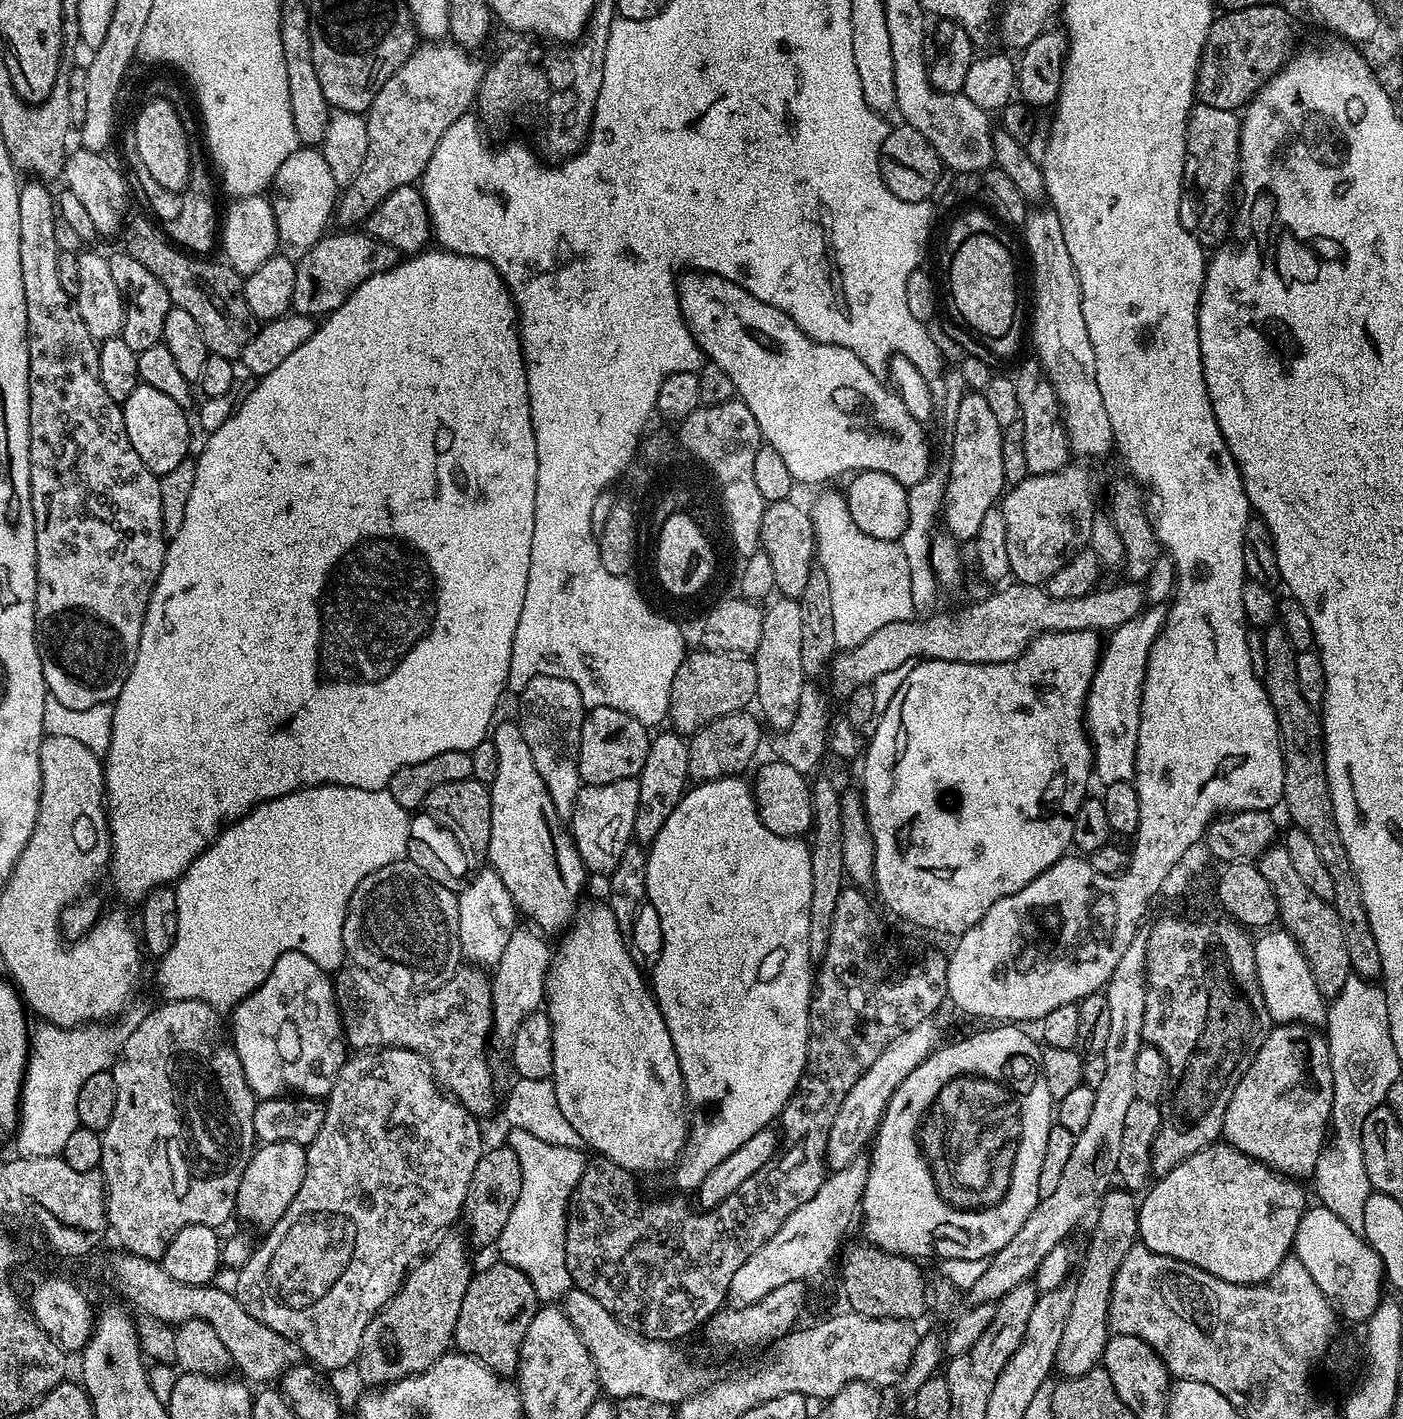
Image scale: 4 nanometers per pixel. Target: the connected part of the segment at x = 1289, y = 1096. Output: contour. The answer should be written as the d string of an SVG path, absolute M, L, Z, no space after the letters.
M1276 1024L1266 1042L1262 1042L1254 1062L1250 1062L1246 1074L1242 1074L1242 1082L1238 1082L1238 1086L1234 1086L1234 1094L1230 1094L1223 1139L1242 1154L1262 1161L1267 1168L1291 1176L1297 1182L1307 1181L1315 1174L1318 1158L1326 1147L1333 1098L1334 1082L1325 1033L1306 1024Z

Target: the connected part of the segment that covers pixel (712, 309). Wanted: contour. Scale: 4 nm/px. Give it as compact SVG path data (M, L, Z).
M685 271L678 280L678 295L680 297L680 313L684 315L684 325L690 330L697 349L703 355L705 352L708 355L705 357L711 363L722 366L722 370L726 370L726 374L730 374L730 382L734 382L736 387L736 396L748 407L750 414L754 414L754 422L758 422L763 443L774 446L774 450L778 450L778 455L785 460L786 467L789 468L792 479L797 485L824 484L831 476L840 476L843 472L852 474L869 472L870 470L878 470L882 474L890 474L890 478L898 478L898 482L902 482L906 486L922 482L929 476L928 440L924 437L925 425L913 418L910 410L906 410L906 406L900 401L895 391L885 381L884 385L880 381L881 377L877 373L871 372L864 365L862 358L858 358L850 350L846 350L842 346L823 344L817 340L812 340L782 310L778 310L774 306L754 298L754 294L750 294L742 286L738 286L734 282L730 282L713 272Z

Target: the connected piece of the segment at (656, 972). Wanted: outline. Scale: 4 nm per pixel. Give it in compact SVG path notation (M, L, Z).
M723 776L721 780L706 780L689 787L683 798L674 806L674 814L666 818L666 826L658 830L658 838L654 838L647 849L648 865L646 866L646 900L656 911L660 919L660 932L664 941L660 944L660 957L650 972L650 987L660 1008L662 1018L666 1022L666 1030L670 1030L670 1042L674 1042L674 1054L678 1054L678 1066L684 1079L684 1095L691 1108L688 1140L684 1151L675 1165L676 1184L680 1188L699 1189L700 1183L742 1142L754 1138L758 1130L769 1127L783 1112L786 1102L794 1094L798 1082L802 1078L802 1070L806 1066L808 1053L808 1007L814 991L814 961L810 954L810 854L811 847L803 839L795 836L779 836L770 834L766 826L762 826L762 818L756 809L756 799L752 796L752 785L740 776Z

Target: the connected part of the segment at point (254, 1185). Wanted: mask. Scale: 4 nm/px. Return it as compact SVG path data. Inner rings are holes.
M274 1142L260 1144L255 1149L242 1174L242 1182L238 1182L235 1215L241 1216L248 1224L267 1230L273 1228L286 1214L290 1202L294 1202L294 1194L298 1194L298 1186L302 1186L302 1178L306 1178L306 1158L308 1149L303 1144L294 1142Z

